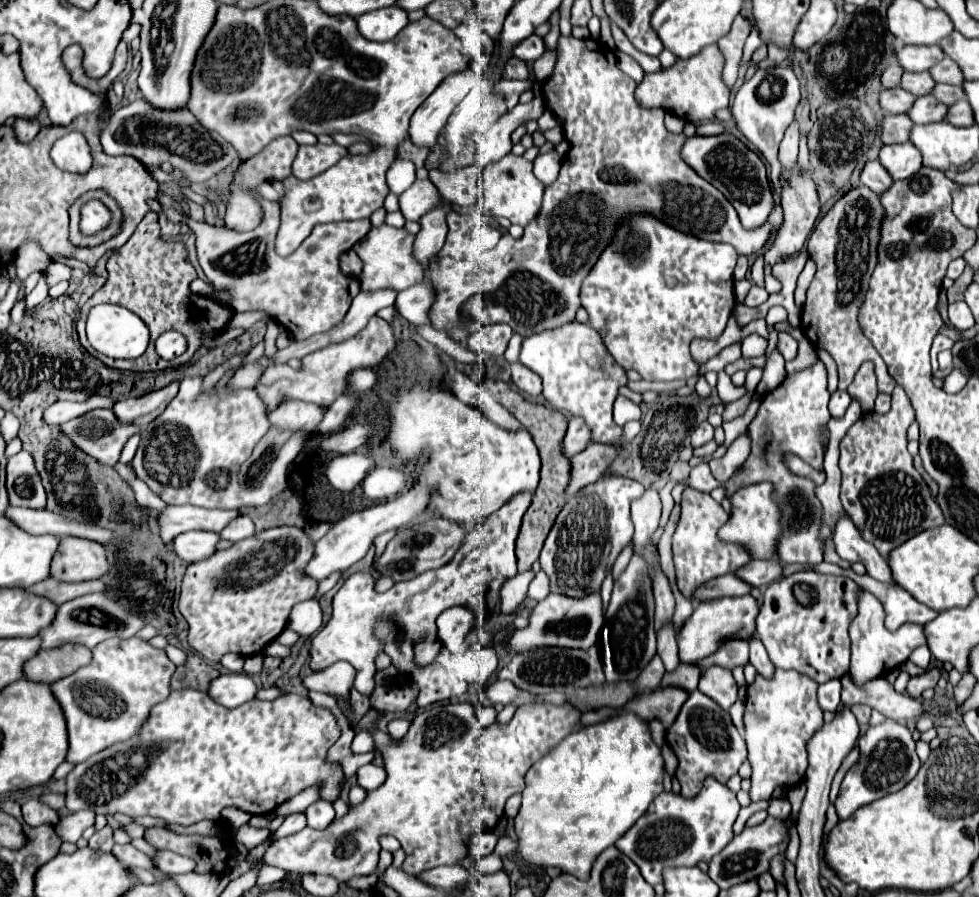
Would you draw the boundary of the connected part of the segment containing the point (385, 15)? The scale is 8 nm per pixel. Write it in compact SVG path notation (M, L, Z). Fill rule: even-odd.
M400 6L392 10L374 10L358 18L358 30L366 40L386 42L398 36L398 32L408 24L408 12Z

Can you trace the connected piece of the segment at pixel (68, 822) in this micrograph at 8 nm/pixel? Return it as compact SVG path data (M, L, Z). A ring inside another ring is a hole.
M80 810L80 812L68 814L60 818L60 822L56 824L56 834L60 834L62 840L76 842L86 828L94 826L94 816L96 814L92 810Z

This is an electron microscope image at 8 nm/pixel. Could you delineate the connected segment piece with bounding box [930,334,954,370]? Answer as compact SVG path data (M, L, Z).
M938 334L938 336L934 338L932 350L930 350L930 358L932 358L932 366L934 366L934 370L938 370L938 360L936 360L938 352L942 352L942 350L950 350L952 344L954 344L954 340L950 340L950 338L944 336L944 334Z

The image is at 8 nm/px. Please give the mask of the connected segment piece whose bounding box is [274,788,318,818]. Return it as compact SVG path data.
M316 788L304 790L302 794L290 798L290 800L284 802L282 806L278 806L278 808L274 810L274 816L276 816L276 818L278 818L278 816L286 818L286 816L290 816L290 814L305 812L307 807L310 806L312 802L316 802L316 800L318 800L318 790L316 790Z

